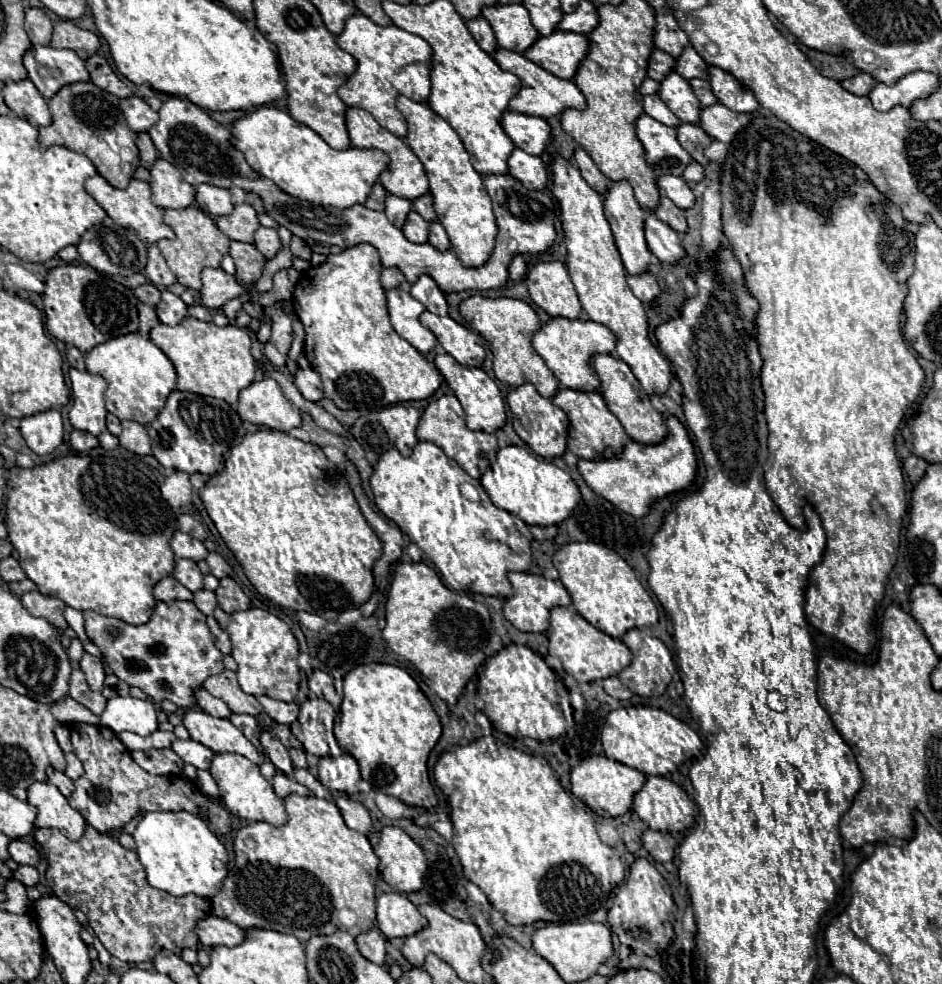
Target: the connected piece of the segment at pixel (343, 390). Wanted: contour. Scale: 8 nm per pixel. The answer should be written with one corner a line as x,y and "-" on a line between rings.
358,244
342,250
340,254
330,254
328,260
316,268
310,268
306,276
300,276
294,290
294,312
302,320
306,330
304,356
310,366
322,376
324,396
330,398
338,408
366,408
382,410
396,402
406,400
426,400
442,384
440,372
430,364
414,346
396,334
390,324
386,310
386,292
380,284
380,256
372,244

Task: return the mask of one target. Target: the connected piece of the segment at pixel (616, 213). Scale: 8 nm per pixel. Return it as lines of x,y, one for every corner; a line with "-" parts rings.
626,180
614,182
610,186
610,190
604,196
604,212
606,212
606,218
608,218
610,226
612,226
614,240
616,240
618,252
622,256
622,262
624,262
624,268
628,270
628,274
634,274
634,276
646,274
648,272
648,266
650,266
650,258
652,258
652,254
648,250
648,244
644,240
644,220
646,220
646,212
636,202
634,190
632,190
632,186

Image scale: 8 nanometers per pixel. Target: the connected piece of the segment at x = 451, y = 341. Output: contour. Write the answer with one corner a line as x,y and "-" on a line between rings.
428,310
422,312
420,322
434,332
440,346
450,356
454,356
462,366
476,366
476,368
482,366
486,358
486,342
478,332
464,328
450,316
440,318

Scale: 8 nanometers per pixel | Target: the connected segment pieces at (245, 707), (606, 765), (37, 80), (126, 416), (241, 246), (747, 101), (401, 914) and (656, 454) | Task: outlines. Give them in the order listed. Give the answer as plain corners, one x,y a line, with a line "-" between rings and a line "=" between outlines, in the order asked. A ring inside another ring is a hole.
224,670
220,674
214,674
214,676
208,676
202,684
212,696
224,700
228,704
228,708
232,712
238,712
238,714
252,714
252,716
258,716
262,712
262,706
260,702
250,696
250,694
244,694
236,682
236,672
232,670
=
590,756
582,760
576,768
572,768
570,782
572,782
572,794
578,800
582,800
592,812
610,818
630,812
632,800
636,792
642,788
642,784
646,782
646,776
640,770
634,770
616,760
608,760
606,756
=
32,46
24,54
24,66
44,98
52,98
66,84
90,80
84,60
74,50
=
140,332
118,336
104,344
98,344
86,354
86,370
102,376
108,384
106,410
120,420
134,420
138,424
150,424
164,408
166,398
176,390
176,370
166,354
=
230,242
230,256
236,262
236,276
244,284
254,284
256,280
260,280
266,266
266,258
258,252
254,244
=
710,66
710,84
716,98
734,112
754,112
760,104
752,90
748,90
742,82
738,82
732,74
=
400,892
380,894
376,900
376,922
384,936
406,938
426,926
426,918
=
670,416
668,436
664,442
646,446
646,444
638,444
632,440
626,444
626,450
612,460
584,462
580,458
578,472
598,496
614,504
618,510
630,516
636,516
636,518
644,518
648,516
656,500
662,500
674,492
686,490
694,484
696,472
698,472
698,460
696,460
694,444
690,442
686,428
676,416

